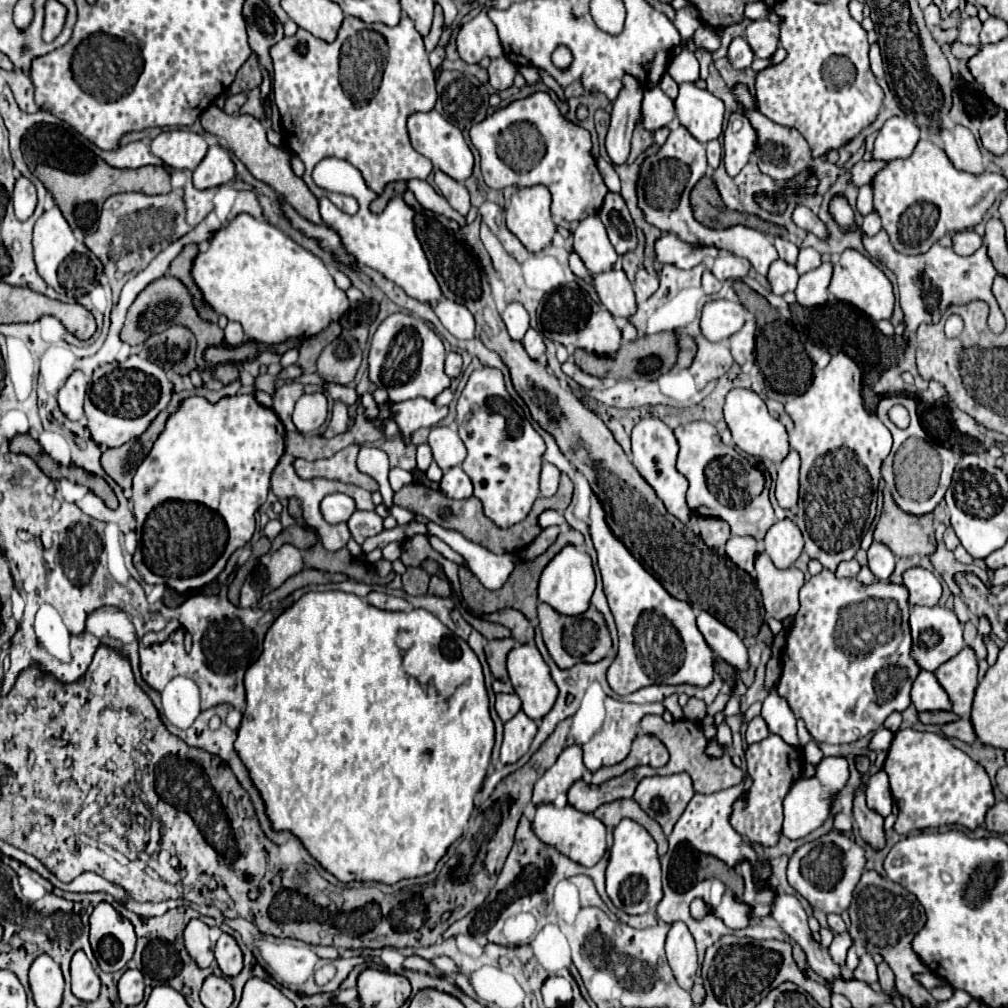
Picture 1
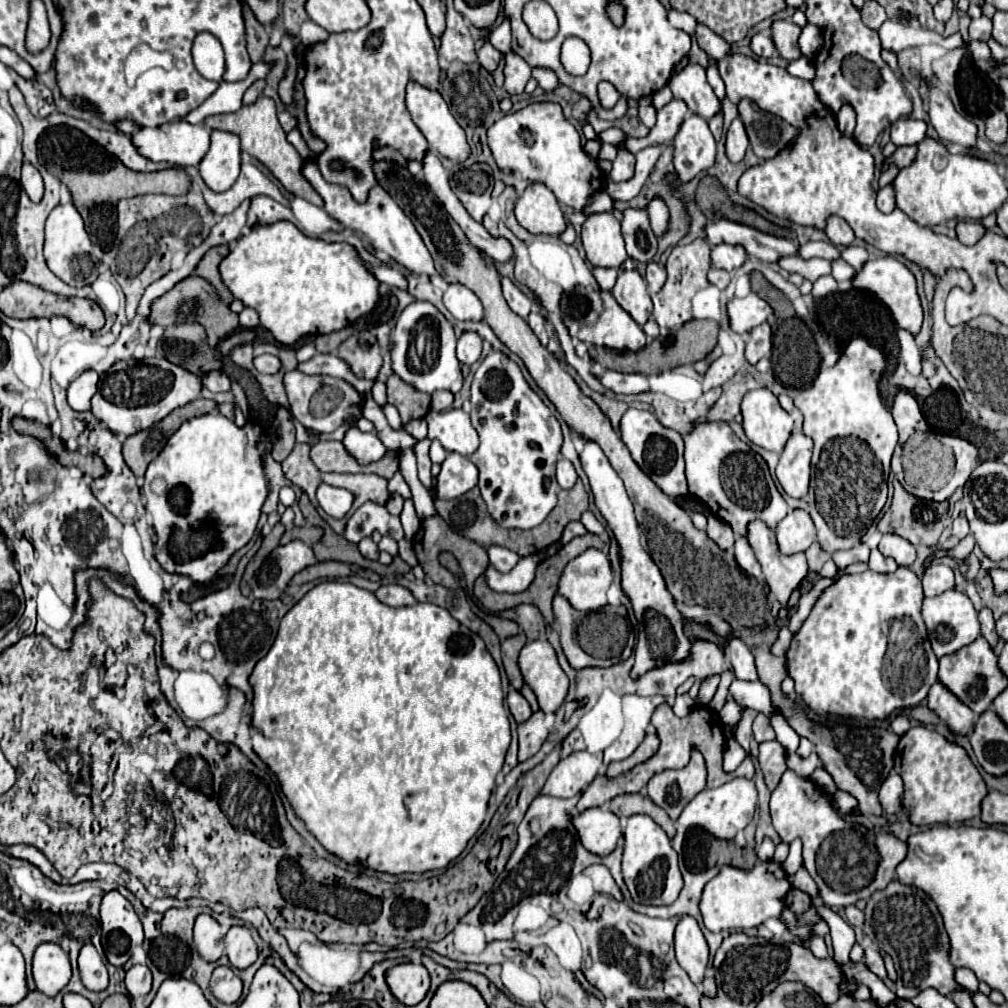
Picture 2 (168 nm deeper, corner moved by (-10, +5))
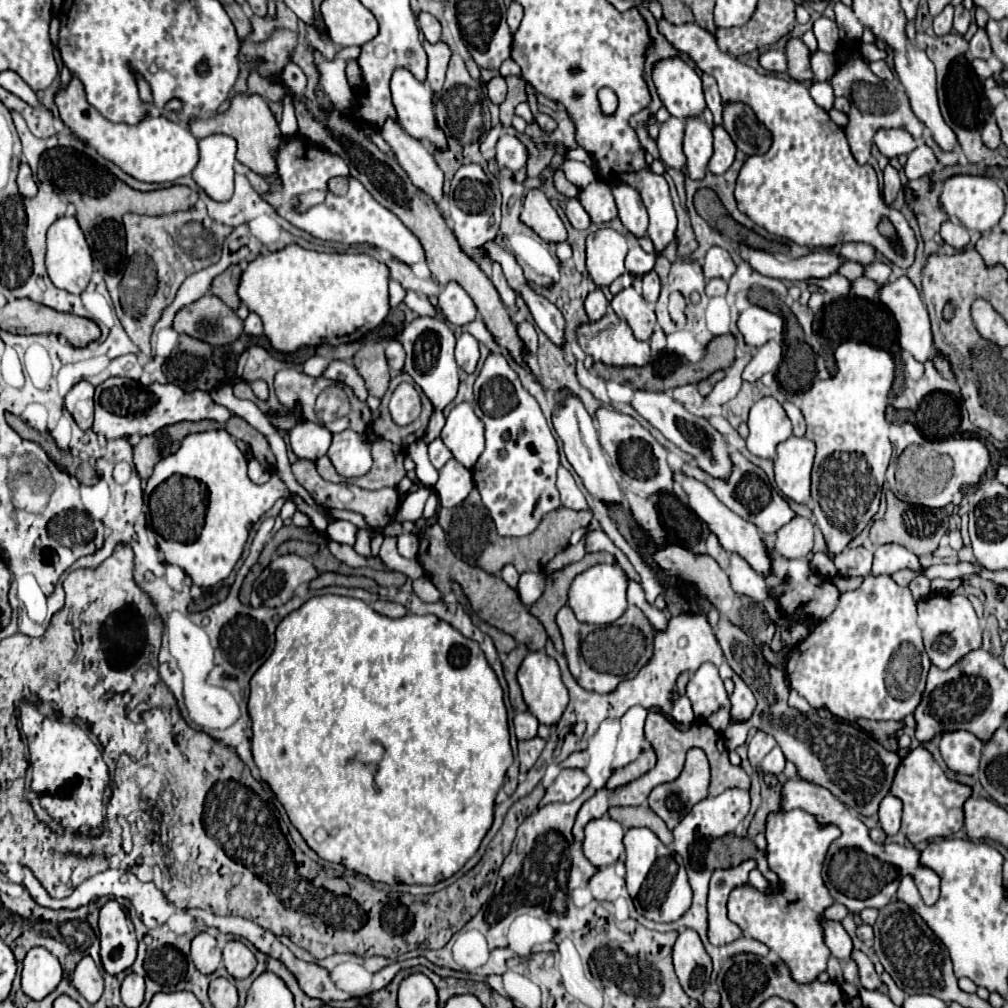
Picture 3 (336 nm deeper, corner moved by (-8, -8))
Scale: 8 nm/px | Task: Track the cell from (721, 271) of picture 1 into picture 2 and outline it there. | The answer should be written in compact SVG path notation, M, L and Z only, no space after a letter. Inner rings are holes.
M713 246L711 248L711 262L715 268L723 268L727 272L741 268L747 262L747 252L743 250L743 246Z

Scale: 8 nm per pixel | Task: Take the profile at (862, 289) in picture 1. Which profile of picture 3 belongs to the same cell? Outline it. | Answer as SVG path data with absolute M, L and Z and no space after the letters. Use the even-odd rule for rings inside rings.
M899 277L897 281L889 281L881 287L881 301L891 309L891 313L897 319L899 325L899 345L903 351L909 351L917 361L927 363L933 361L937 373L941 373L941 377L955 381L955 375L951 371L951 363L947 357L941 357L939 351L933 345L933 333L931 333L931 321L929 321L929 313L927 307L921 301L921 295L917 291L917 287L907 279L907 277Z

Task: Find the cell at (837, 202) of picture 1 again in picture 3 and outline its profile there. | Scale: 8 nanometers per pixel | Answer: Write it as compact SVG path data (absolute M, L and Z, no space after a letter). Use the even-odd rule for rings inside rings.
M659 19L657 29L659 29L661 35L665 35L665 39L677 51L687 53L691 57L691 61L703 73L709 73L717 79L719 93L721 93L723 101L739 101L739 103L749 105L753 109L753 113L757 115L757 119L773 135L773 143L771 143L769 151L765 155L747 157L741 171L739 171L735 199L737 199L737 205L739 205L741 213L745 213L753 223L767 229L769 233L787 237L801 247L809 247L809 249L813 249L813 247L835 247L835 245L843 245L843 243L849 243L849 241L863 241L863 243L873 245L879 253L887 255L899 267L909 267L913 263L915 245L917 245L913 229L909 227L907 219L897 209L889 209L883 203L883 195L881 195L879 185L877 185L875 169L871 165L859 165L853 159L849 143L845 139L843 127L835 125L831 121L829 113L825 109L821 109L811 99L807 85L803 85L799 81L785 81L785 79L775 77L775 75L759 75L753 67L737 61L733 55L723 53L717 47L715 35L701 29L697 23L673 25L673 23L667 23L665 19ZM881 217L891 219L891 223L897 231L897 239L903 247L903 253L897 253L895 247L891 245L891 241L877 231L877 223L879 223Z

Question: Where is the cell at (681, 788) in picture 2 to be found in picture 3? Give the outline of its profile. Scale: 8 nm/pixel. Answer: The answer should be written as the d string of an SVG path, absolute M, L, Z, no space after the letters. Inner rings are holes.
M693 749L687 755L683 773L671 781L657 785L649 795L649 807L675 829L679 821L693 809L695 803L707 797L709 789L709 763L701 749Z

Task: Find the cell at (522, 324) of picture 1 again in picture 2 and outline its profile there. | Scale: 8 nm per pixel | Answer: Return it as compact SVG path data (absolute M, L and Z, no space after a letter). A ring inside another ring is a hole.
M501 278L501 284L503 284L503 296L505 296L509 308L515 314L519 314L521 318L527 318L533 308L533 302L509 278Z

